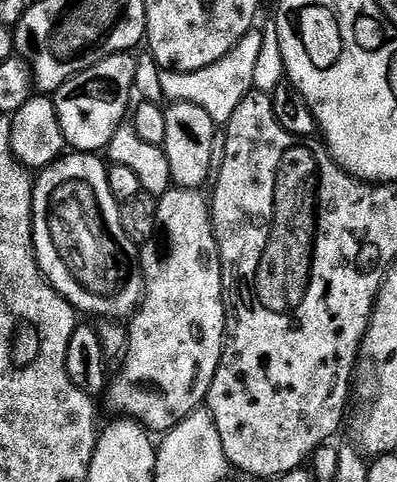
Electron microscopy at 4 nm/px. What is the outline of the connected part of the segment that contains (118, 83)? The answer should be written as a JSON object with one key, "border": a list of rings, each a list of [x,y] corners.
{"border":[[[129,53],[107,57],[103,61],[99,61],[99,65],[91,65],[91,69],[71,77],[55,92],[57,116],[65,134],[65,142],[74,152],[104,152],[108,148],[109,142],[115,137],[117,130],[126,122],[127,116],[131,111],[129,98],[133,95],[133,82],[137,79],[137,63],[132,59],[133,57]]]}

